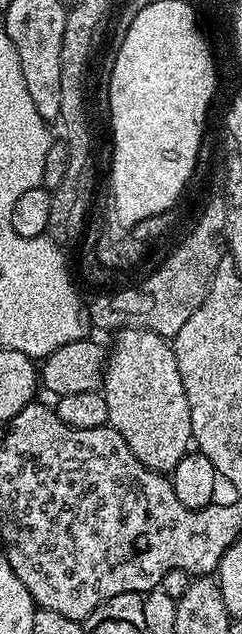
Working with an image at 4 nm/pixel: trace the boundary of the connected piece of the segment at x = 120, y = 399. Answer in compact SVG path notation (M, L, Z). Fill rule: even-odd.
M121 329L115 335L116 343L107 355L104 368L102 393L108 409L108 422L126 440L130 452L150 470L170 472L193 445L190 424L190 404L186 388L182 388L182 372L178 372L178 360L171 345L160 335L147 329Z

